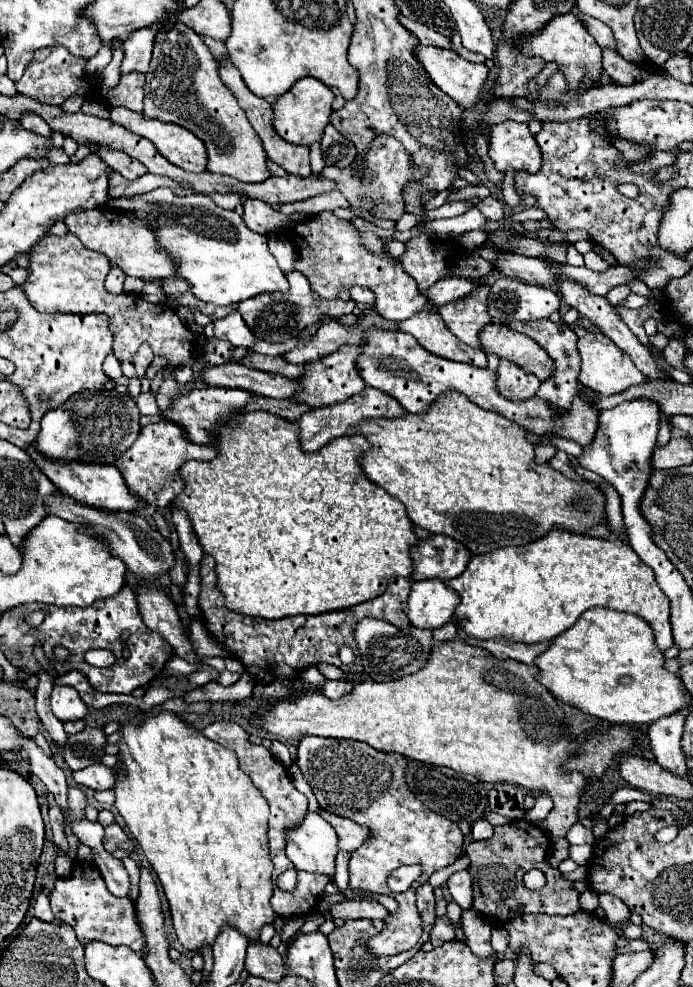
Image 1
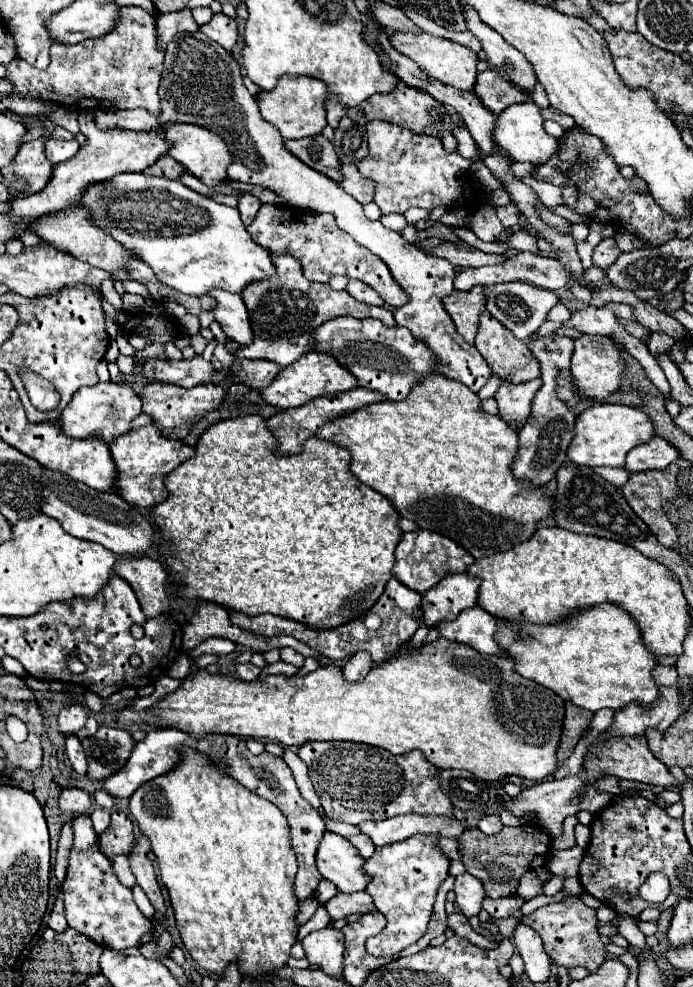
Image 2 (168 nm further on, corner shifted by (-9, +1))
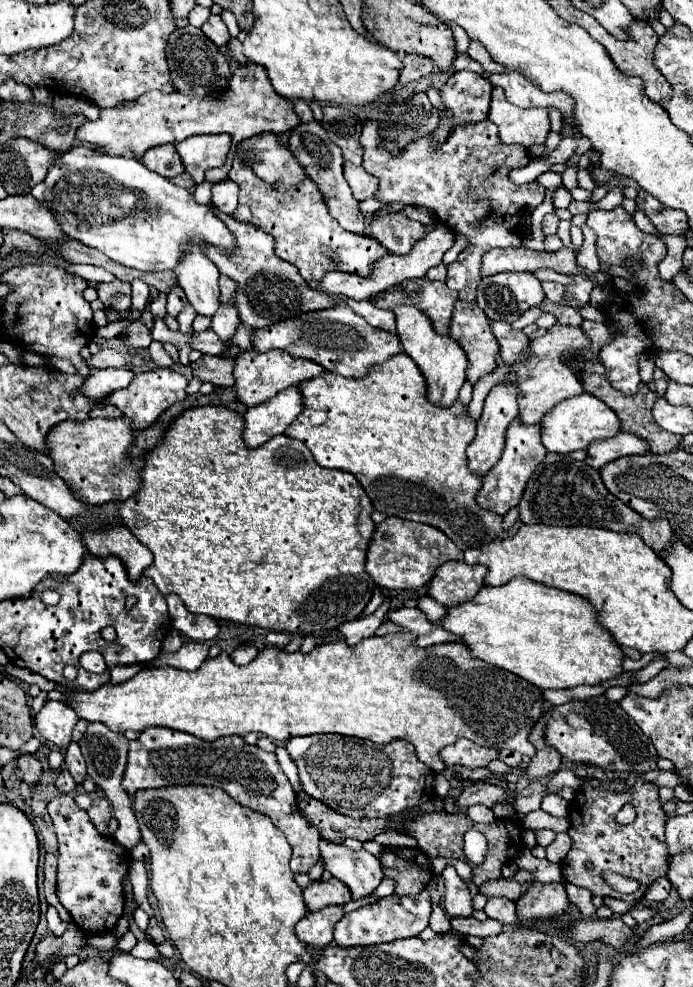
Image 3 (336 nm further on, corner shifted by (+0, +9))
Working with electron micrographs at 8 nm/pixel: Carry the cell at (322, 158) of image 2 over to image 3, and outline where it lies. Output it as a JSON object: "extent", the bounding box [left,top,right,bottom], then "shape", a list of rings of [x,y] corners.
{"extent":[288,122,366,234],"shape":[[[308,122],[308,124],[300,124],[292,130],[290,140],[288,140],[288,148],[290,152],[300,160],[300,164],[304,166],[306,174],[314,180],[314,184],[322,190],[322,196],[330,208],[330,214],[338,220],[338,224],[348,230],[348,232],[356,232],[356,234],[366,234],[366,226],[364,226],[364,216],[360,214],[358,208],[358,200],[352,198],[350,186],[342,174],[342,150],[328,138],[326,130],[322,128],[320,122]]]}

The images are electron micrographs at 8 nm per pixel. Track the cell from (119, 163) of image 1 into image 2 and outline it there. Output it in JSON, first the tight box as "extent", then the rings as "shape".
{"extent":[145,154,185,180],"shape":[[[169,154],[161,156],[153,166],[149,166],[145,170],[147,176],[161,176],[161,178],[169,178],[169,180],[177,180],[183,172],[185,172],[185,168],[181,168],[181,164],[175,162]]]}

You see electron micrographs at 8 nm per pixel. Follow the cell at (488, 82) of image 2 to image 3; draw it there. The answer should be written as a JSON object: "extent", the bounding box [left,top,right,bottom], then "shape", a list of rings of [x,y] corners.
{"extent":[436,70,492,142],"shape":[[[470,70],[454,72],[440,90],[442,100],[452,110],[454,118],[450,122],[440,122],[440,126],[436,128],[436,142],[444,142],[444,136],[448,136],[448,132],[456,124],[484,120],[490,110],[492,90],[492,82],[482,74]]]}

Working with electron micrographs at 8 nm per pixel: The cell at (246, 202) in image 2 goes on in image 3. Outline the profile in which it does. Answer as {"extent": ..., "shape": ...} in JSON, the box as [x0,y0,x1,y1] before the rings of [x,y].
{"extent":[212,180,238,214],"shape":[[[222,180],[212,188],[212,204],[224,212],[234,214],[238,206],[238,186],[232,180]]]}

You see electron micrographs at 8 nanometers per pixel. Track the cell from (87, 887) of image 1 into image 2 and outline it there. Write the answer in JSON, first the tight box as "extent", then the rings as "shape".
{"extent":[63,814,151,950],"shape":[[[79,814],[69,824],[73,826],[75,838],[69,854],[67,878],[63,882],[67,924],[103,948],[123,950],[139,946],[139,938],[151,930],[151,920],[147,918],[145,926],[145,916],[139,912],[131,888],[121,886],[121,882],[117,882],[117,874],[113,874],[111,860],[101,854],[97,846],[97,832],[93,830],[91,818],[87,814]]]}

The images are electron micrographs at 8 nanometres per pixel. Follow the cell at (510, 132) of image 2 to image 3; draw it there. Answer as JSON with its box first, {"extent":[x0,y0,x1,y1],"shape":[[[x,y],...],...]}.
{"extent":[488,88,550,148],"shape":[[[494,88],[488,120],[498,126],[500,140],[504,144],[520,144],[532,148],[544,144],[550,132],[550,120],[546,108],[520,108],[506,100],[504,90]]]}

